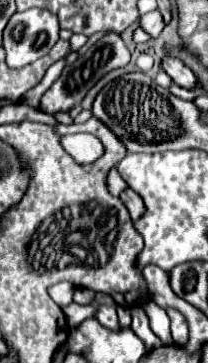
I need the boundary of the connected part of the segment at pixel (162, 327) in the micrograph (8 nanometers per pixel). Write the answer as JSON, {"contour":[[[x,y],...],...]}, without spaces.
{"contour":[[[149,302],[147,310],[149,310],[149,320],[151,320],[151,330],[161,338],[161,342],[173,342],[171,332],[169,332],[167,312],[161,306],[157,306],[155,302]]]}

